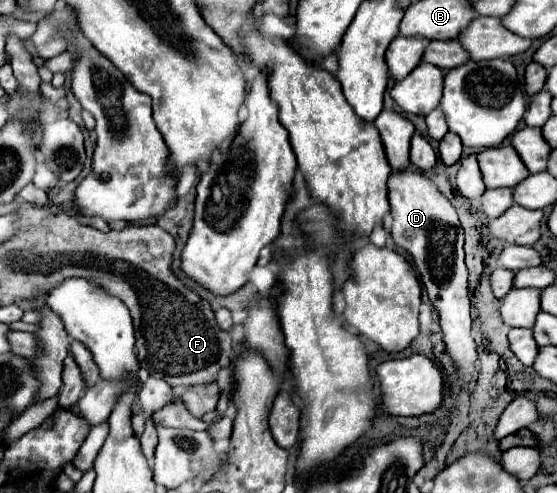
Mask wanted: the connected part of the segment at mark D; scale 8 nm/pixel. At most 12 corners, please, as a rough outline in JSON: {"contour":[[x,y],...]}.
{"contour":[[415,165],[387,181],[393,241],[439,313],[463,381],[477,375],[463,227]]}

